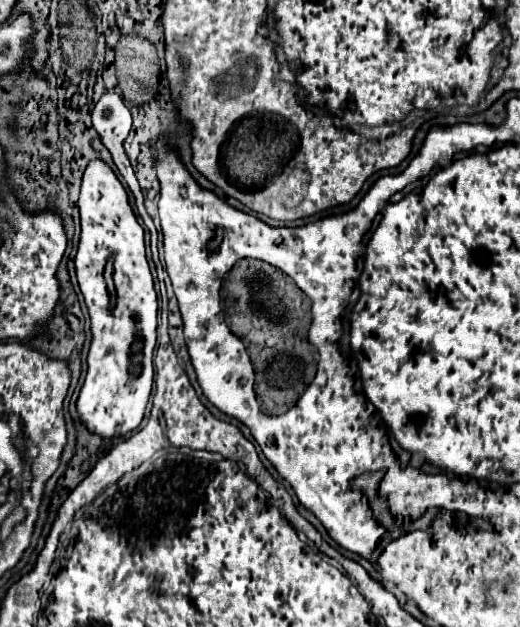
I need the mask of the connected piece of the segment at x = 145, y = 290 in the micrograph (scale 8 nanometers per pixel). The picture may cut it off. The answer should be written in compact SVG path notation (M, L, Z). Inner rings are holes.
M94 159L86 167L78 207L82 233L76 253L76 277L92 321L92 343L88 351L88 371L76 401L76 411L90 433L102 439L112 439L134 431L144 419L154 387L152 351L156 347L158 297L144 253L144 231L130 207L126 189L112 167L104 161ZM108 259L112 259L114 265L114 297L108 293L104 283L104 267ZM134 315L140 315L140 323L134 321ZM136 335L142 335L146 345L144 371L134 379L130 375L130 343L134 343Z

